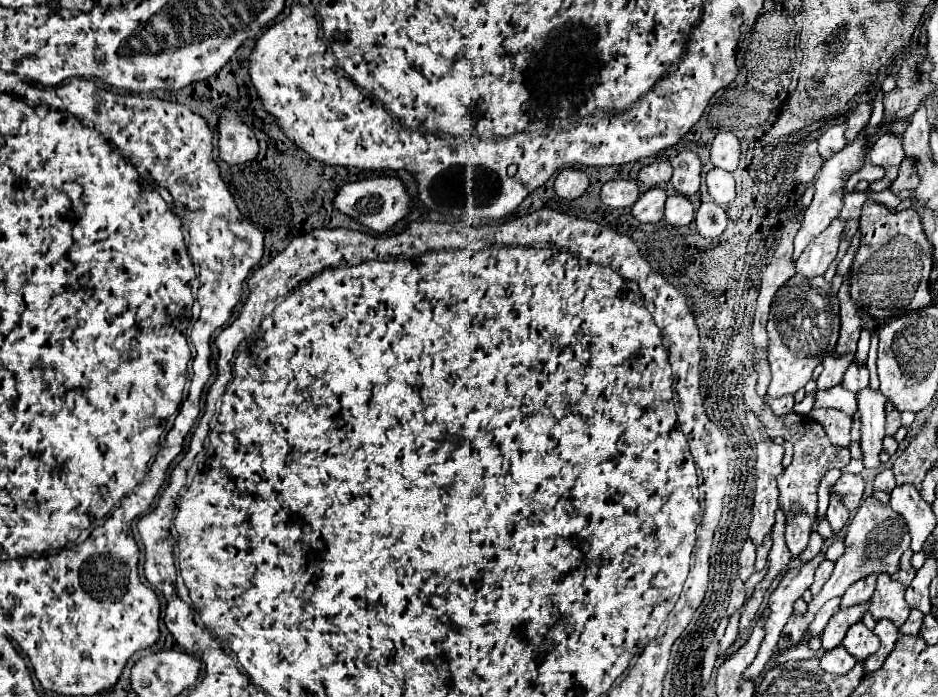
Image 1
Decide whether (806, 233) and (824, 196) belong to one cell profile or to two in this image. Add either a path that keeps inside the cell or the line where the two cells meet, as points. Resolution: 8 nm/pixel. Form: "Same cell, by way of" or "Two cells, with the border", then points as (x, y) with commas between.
Same cell, by way of (816, 204)

